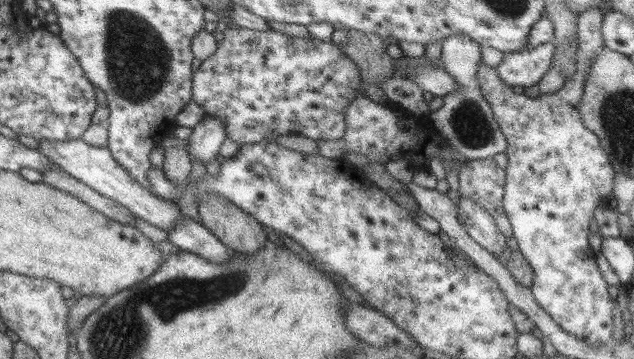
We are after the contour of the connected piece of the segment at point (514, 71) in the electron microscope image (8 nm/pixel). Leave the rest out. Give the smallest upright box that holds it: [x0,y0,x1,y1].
[495,42,554,87]

